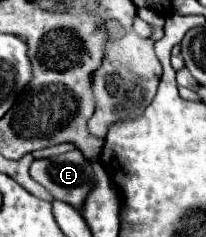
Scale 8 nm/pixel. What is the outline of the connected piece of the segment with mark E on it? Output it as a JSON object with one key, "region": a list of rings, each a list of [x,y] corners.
{"region":[[[79,149],[49,159],[35,159],[29,173],[55,199],[71,203],[75,209],[83,205],[83,195],[91,191],[91,165]]]}

